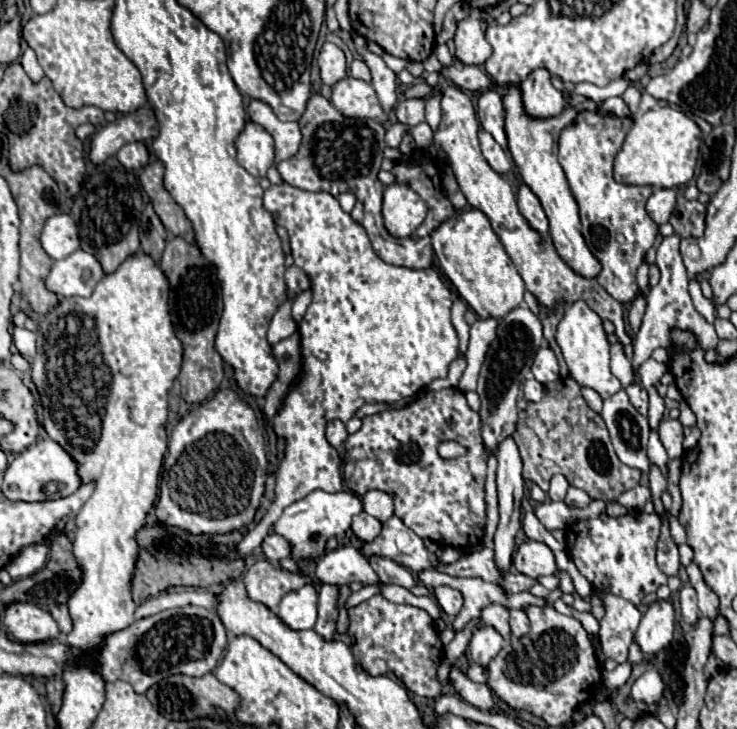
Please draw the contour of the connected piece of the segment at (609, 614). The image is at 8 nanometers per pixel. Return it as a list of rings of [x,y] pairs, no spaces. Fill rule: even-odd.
[[[602,593],[602,599],[606,601],[606,615],[600,621],[602,651],[616,663],[624,663],[628,659],[626,653],[642,615],[634,605],[630,605],[628,601],[620,601],[610,593],[606,597]]]

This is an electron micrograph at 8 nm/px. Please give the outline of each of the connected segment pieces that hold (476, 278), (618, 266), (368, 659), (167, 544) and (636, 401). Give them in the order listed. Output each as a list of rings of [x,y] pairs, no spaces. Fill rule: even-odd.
[[[464,209],[444,221],[432,233],[432,247],[446,277],[482,319],[502,319],[524,301],[524,281],[480,209]]]
[[[580,111],[576,119],[562,129],[558,139],[558,161],[580,207],[582,235],[590,251],[602,263],[602,271],[596,281],[622,305],[632,303],[632,299],[640,293],[636,285],[636,269],[642,265],[646,251],[658,235],[658,225],[644,209],[648,197],[652,195],[652,187],[618,185],[612,175],[614,157],[618,155],[630,127],[630,117],[618,118],[598,111]],[[618,235],[622,235],[624,241],[620,241]]]
[[[374,595],[368,601],[348,609],[348,635],[352,635],[352,651],[360,667],[370,675],[394,673],[416,695],[436,699],[442,693],[438,681],[438,665],[442,661],[442,641],[434,629],[434,621],[426,611],[408,605],[396,605]]]
[[[166,523],[156,525],[144,525],[136,533],[138,543],[138,559],[134,565],[134,577],[132,577],[132,599],[136,603],[146,601],[148,597],[154,597],[168,587],[210,587],[220,585],[238,579],[246,563],[242,557],[236,557],[236,547],[248,533],[246,527],[236,529],[232,533],[224,535],[192,535],[180,527],[172,527]]]
[[[632,383],[632,385],[628,385],[626,391],[630,395],[630,403],[638,409],[638,413],[646,415],[646,411],[648,411],[648,393],[646,393],[646,389]]]

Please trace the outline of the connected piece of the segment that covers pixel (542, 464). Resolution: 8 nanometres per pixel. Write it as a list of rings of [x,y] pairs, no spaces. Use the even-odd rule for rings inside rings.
[[[558,379],[544,385],[544,399],[538,403],[518,401],[518,429],[514,433],[520,457],[524,461],[522,477],[536,483],[542,491],[548,491],[550,477],[562,473],[572,487],[578,487],[590,495],[590,499],[616,501],[620,493],[636,487],[642,473],[618,461],[608,437],[606,423],[594,413],[574,379]]]

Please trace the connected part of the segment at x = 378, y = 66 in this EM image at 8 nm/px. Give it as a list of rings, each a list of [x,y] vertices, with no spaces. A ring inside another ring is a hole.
[[[354,31],[350,35],[352,35],[352,43],[354,43],[356,53],[364,59],[364,63],[372,71],[372,85],[374,85],[374,91],[378,93],[380,107],[386,113],[390,113],[396,105],[396,75],[394,75],[394,71],[388,69],[388,65],[382,61],[380,55],[368,51],[366,39],[362,35],[358,35]]]

